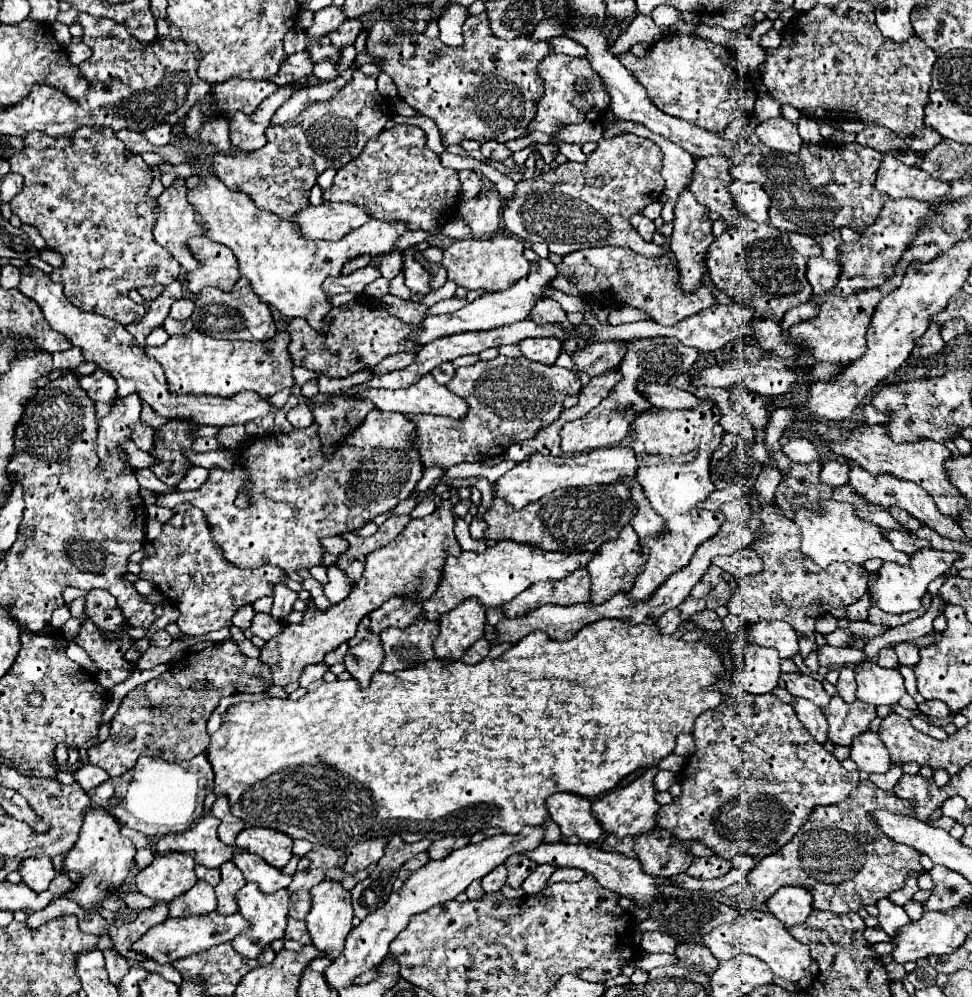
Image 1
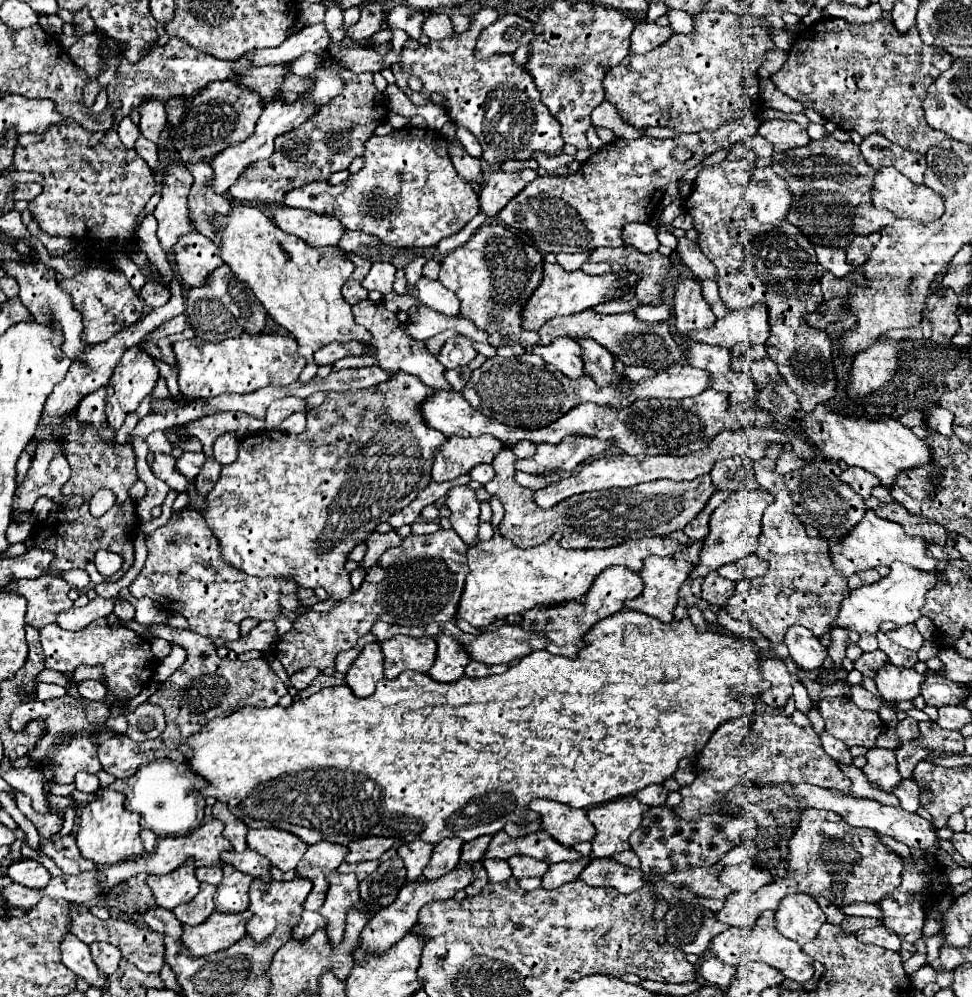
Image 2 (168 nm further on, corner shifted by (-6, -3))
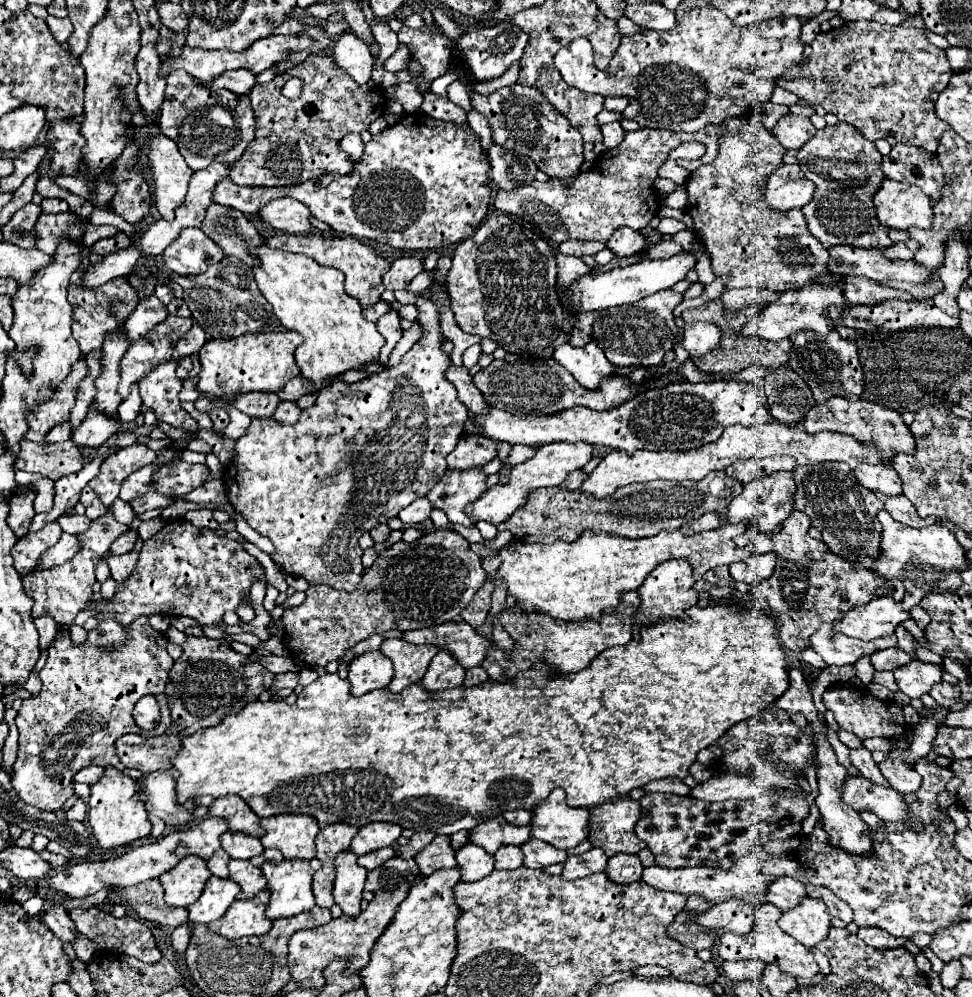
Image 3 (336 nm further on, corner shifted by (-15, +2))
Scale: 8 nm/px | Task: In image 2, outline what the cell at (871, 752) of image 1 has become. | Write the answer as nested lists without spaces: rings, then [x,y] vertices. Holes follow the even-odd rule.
[[[869,749],[863,773],[871,783],[877,783],[879,789],[885,793],[893,793],[901,783],[897,759],[891,749]]]

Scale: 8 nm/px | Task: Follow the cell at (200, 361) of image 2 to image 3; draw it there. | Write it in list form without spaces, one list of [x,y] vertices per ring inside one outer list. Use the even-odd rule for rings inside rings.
[[[260,332],[244,334],[238,338],[213,339],[204,344],[198,352],[202,370],[198,374],[196,390],[210,396],[220,396],[226,392],[246,394],[246,392],[278,392],[286,380],[300,374],[300,368],[294,358],[294,350],[302,344],[298,332]]]

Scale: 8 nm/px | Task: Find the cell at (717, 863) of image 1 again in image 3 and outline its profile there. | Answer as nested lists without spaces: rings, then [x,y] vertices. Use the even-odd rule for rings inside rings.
[[[780,876],[766,890],[766,902],[772,902],[780,910],[794,908],[798,904],[798,900],[802,900],[804,896],[806,896],[804,884],[790,876]]]

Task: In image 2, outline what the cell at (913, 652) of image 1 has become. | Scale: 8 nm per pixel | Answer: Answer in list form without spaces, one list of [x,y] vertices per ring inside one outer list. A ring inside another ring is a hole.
[[[905,625],[905,627],[899,627],[891,633],[887,633],[887,637],[895,643],[899,643],[901,647],[905,649],[911,649],[911,651],[917,651],[921,645],[923,645],[923,637],[921,633],[917,631],[915,625]]]

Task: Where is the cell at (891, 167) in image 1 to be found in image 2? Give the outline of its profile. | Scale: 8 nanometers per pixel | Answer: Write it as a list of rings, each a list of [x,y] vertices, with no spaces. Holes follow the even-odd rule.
[[[883,167],[875,175],[875,187],[871,193],[873,205],[877,209],[889,209],[899,219],[931,223],[943,213],[941,195],[927,189],[925,185],[913,185],[893,167]]]

